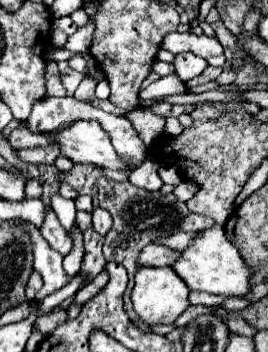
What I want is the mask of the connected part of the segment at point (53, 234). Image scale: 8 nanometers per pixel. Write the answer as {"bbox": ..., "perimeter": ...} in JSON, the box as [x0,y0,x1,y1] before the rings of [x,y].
{"bbox":[41,206,73,256],"perimeter":[[[47,206],[47,218],[43,220],[43,226],[41,226],[41,234],[43,234],[43,238],[49,242],[49,246],[53,250],[57,250],[63,256],[69,254],[69,250],[73,246],[73,240],[65,234],[65,230],[61,228],[53,208],[49,208],[49,206]]]}

